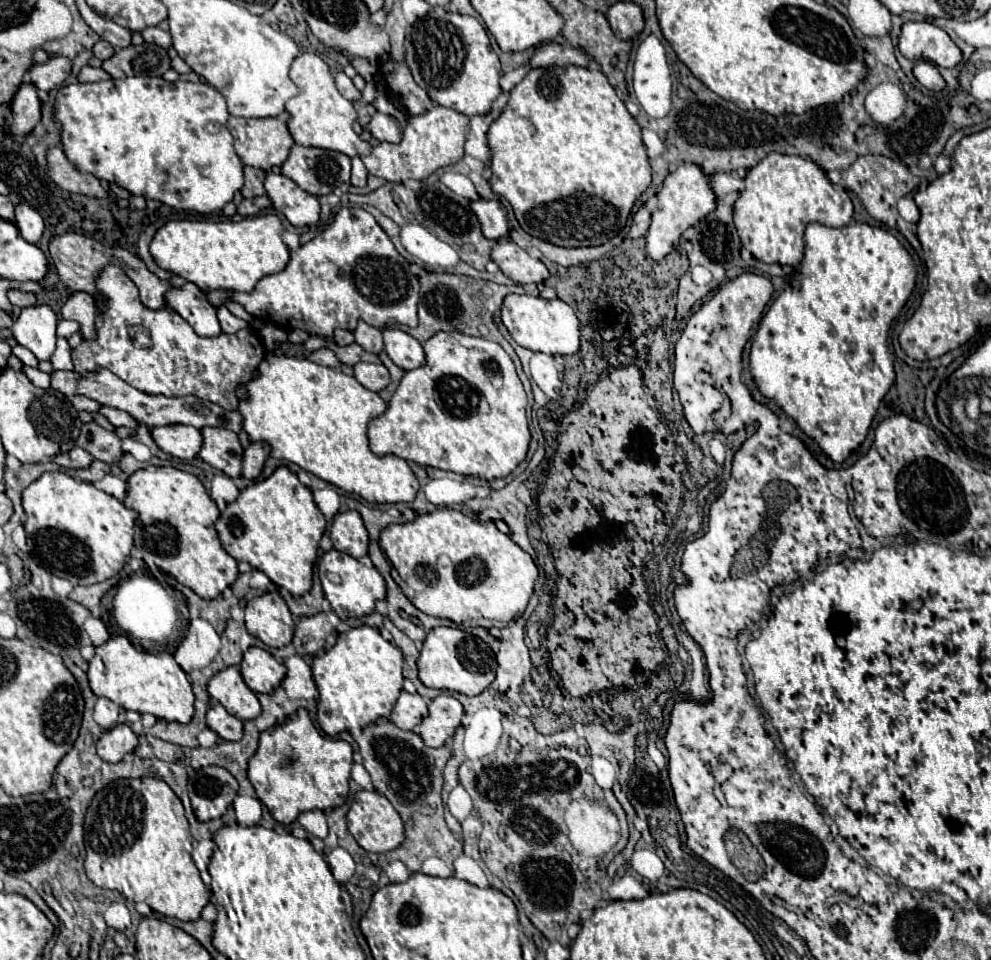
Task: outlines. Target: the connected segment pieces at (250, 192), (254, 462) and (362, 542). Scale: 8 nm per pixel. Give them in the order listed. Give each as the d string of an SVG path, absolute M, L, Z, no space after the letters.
M244 166L244 186L242 186L242 196L244 198L254 198L254 196L262 196L264 194L264 176L266 172L252 168L252 166Z
M252 442L242 454L242 476L248 480L254 480L260 474L268 454L270 454L270 448L266 444Z
M356 510L338 512L330 526L330 538L334 548L346 552L354 558L360 558L368 552L368 532Z

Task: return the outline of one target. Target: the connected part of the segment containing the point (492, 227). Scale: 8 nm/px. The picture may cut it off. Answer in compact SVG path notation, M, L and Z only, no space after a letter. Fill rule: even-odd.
M478 198L470 202L470 208L478 216L478 222L482 226L482 234L490 240L498 240L508 236L508 220L506 220L506 210L500 204L500 200L486 200Z

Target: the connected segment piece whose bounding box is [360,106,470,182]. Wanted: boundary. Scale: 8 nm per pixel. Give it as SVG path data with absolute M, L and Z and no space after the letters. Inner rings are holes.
M436 106L428 112L410 117L404 129L400 144L380 142L372 148L370 154L360 156L366 170L378 178L388 182L406 182L406 180L422 180L430 176L434 170L442 166L450 166L464 156L466 144L466 126L470 126L470 118L444 106Z

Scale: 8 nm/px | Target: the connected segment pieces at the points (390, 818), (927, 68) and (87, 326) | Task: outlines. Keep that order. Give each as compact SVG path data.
M358 790L354 802L346 814L348 830L356 838L356 842L368 852L390 852L404 840L404 824L400 814L392 808L390 800L374 790Z
M914 62L914 76L928 90L942 92L946 88L942 74L938 72L938 68L932 62Z
M74 292L62 306L62 318L76 320L80 324L80 332L84 338L94 338L96 334L94 316L96 316L94 298L86 292Z

